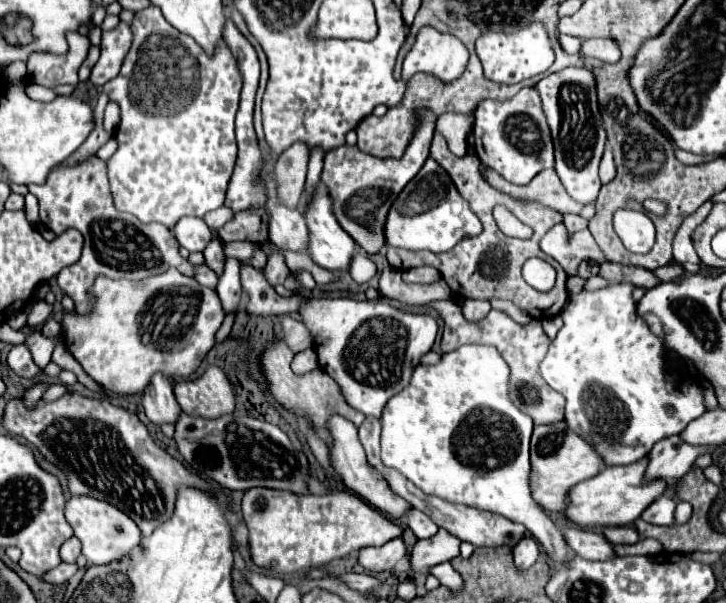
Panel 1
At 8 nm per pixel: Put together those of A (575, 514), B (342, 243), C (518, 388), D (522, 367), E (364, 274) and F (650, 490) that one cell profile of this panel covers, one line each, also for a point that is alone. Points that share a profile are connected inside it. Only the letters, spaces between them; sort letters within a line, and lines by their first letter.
A F
B
C D
E

